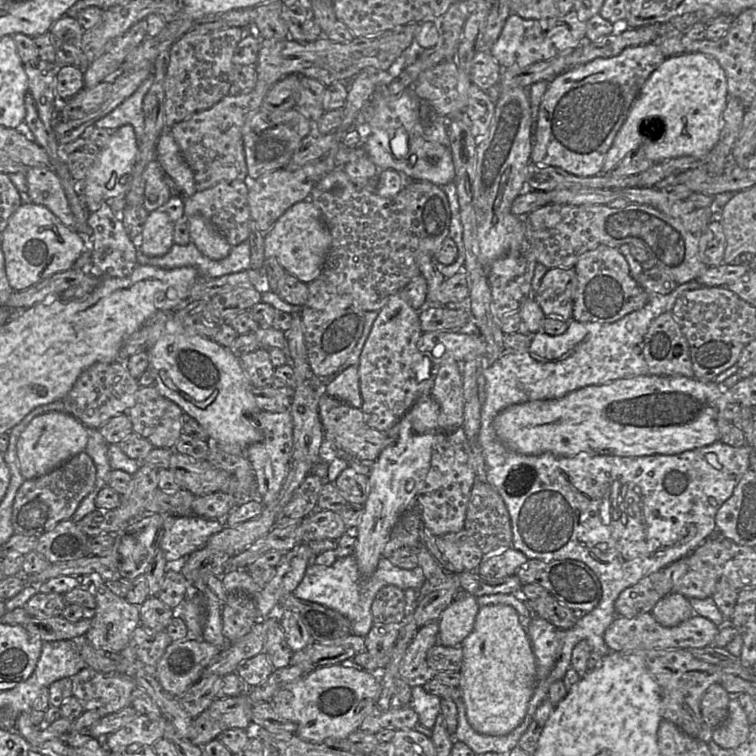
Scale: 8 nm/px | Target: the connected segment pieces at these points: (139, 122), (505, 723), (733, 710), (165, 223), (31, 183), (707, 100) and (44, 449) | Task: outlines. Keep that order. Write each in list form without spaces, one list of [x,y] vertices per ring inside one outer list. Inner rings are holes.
[[[151,74],[130,97],[119,104],[109,114],[97,120],[95,125],[99,128],[114,131],[125,124],[130,124],[134,128],[139,145],[141,138],[144,140],[145,137],[143,100],[152,87],[153,82],[154,75]]]
[[[504,604],[479,607],[473,630],[460,647],[463,661],[459,690],[469,724],[481,734],[509,734],[525,718],[537,684],[535,656],[518,612]]]
[[[731,697],[725,722],[713,730],[712,741],[723,749],[735,750],[748,737],[752,728],[736,697]]]
[[[162,208],[149,212],[138,249],[149,257],[165,255],[174,244],[174,223]]]
[[[29,167],[24,175],[32,201],[46,206],[65,226],[76,231],[76,219],[57,173],[49,168]]]
[[[693,52],[666,58],[651,73],[633,102],[625,122],[616,134],[612,146],[606,154],[602,173],[609,174],[630,152],[639,147],[644,149],[646,157],[654,164],[682,156],[705,158],[720,139],[723,112],[726,108],[728,96],[725,72],[713,57],[700,52]],[[654,120],[659,121],[656,135],[652,135],[651,132],[654,128],[651,128],[651,130],[646,128],[648,123],[654,124]]]
[[[52,411],[35,417],[17,441],[17,465],[25,480],[43,476],[85,451],[87,428],[69,413]]]

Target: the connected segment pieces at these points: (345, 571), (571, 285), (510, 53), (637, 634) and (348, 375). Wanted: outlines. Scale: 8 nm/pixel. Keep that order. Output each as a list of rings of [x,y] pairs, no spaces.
[[[350,555],[337,558],[331,566],[310,564],[302,581],[293,591],[293,595],[301,600],[315,602],[338,611],[351,621],[352,634],[365,637],[374,624],[371,606],[381,588],[395,585],[404,591],[408,588],[419,591],[425,581],[420,567],[413,570],[402,569],[384,557],[381,557],[371,576],[362,577],[355,556]]]
[[[574,266],[554,267],[547,270],[533,298],[546,316],[559,317],[565,321],[572,319],[577,275]]]
[[[574,10],[562,17],[546,19],[524,19],[512,12],[507,18],[501,34],[488,52],[502,69],[512,66],[525,67],[562,54],[571,53],[586,41],[586,31],[587,22],[581,21]]]
[[[643,613],[633,618],[616,617],[604,633],[604,641],[614,652],[631,650],[687,650],[703,648],[713,644],[719,628],[710,620],[694,615],[674,627],[658,623],[652,613]]]
[[[352,365],[336,374],[338,375],[326,384],[324,392],[352,407],[361,409],[362,398],[360,394],[358,366]]]

